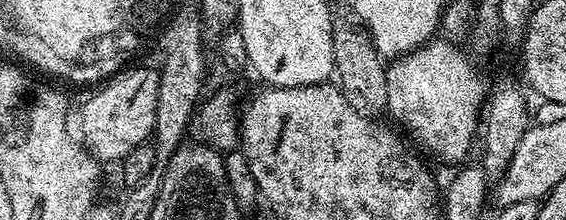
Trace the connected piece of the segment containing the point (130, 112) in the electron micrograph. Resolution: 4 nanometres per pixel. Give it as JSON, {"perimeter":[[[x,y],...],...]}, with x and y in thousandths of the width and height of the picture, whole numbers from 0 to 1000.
{"perimeter":[[[224,300],[187,373],[140,491],[143,655],[170,727],[214,736],[242,664],[261,650],[272,614],[281,332],[276,314]]]}

